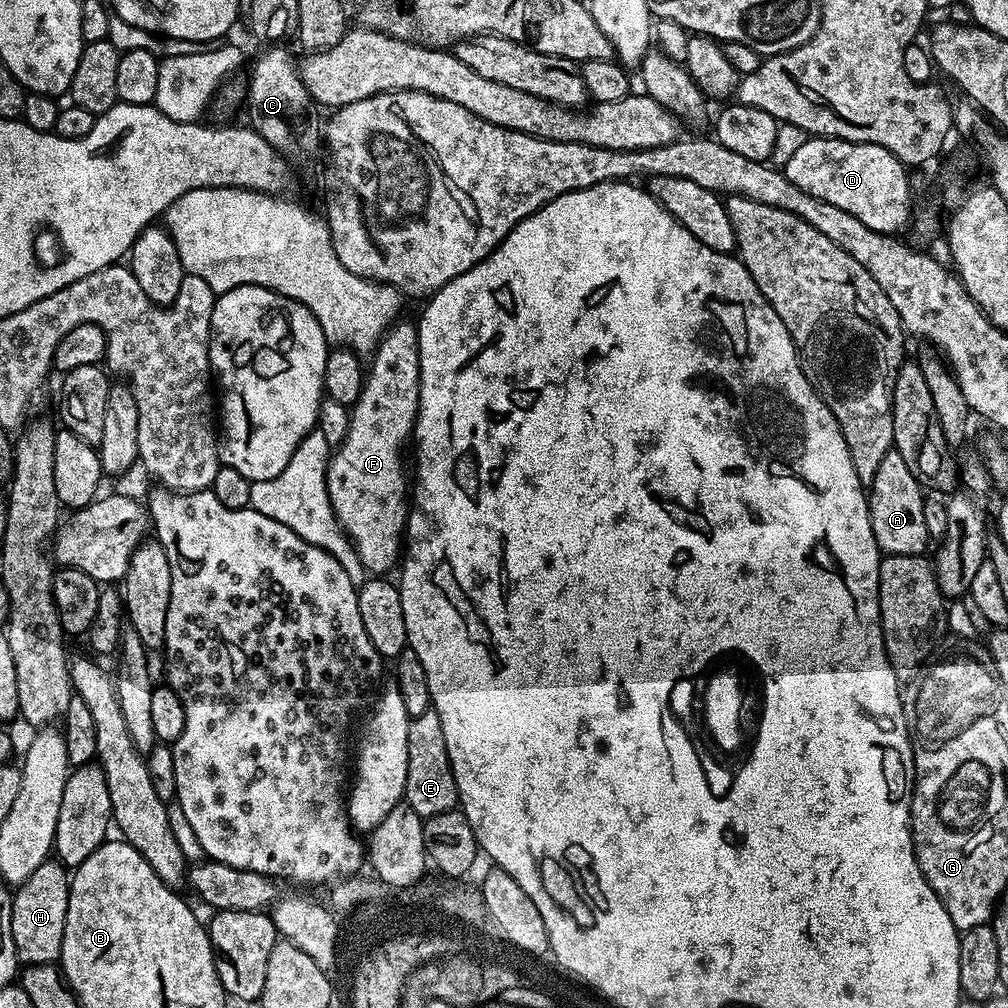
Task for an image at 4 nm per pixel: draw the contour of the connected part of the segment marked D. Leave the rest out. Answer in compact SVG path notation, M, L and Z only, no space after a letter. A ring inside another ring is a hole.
M808 138L792 155L790 162L783 164L782 171L790 182L794 182L794 186L806 190L806 194L822 202L830 202L830 206L838 206L838 210L846 210L846 214L854 214L854 218L858 218L862 226L870 226L870 230L896 234L899 233L899 228L908 224L908 203L914 200L909 191L908 173L905 165L882 146L855 144L849 140L831 138Z

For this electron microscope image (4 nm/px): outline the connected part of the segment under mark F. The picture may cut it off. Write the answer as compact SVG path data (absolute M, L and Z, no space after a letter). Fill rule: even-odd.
M405 318L397 319L396 323L392 325L391 328L388 329L387 332L385 332L384 337L380 339L379 344L376 346L376 351L374 355L371 357L372 360L372 369L371 366L367 369L366 375L364 377L364 388L360 392L360 397L357 398L355 404L351 405L350 408L350 415L349 415L349 429L346 430L344 441L342 441L339 444L339 447L335 449L331 453L329 462L328 462L328 473L326 474L326 490L328 491L328 497L330 498L330 506L334 510L334 514L336 515L336 521L340 523L340 527L343 528L346 535L348 535L349 540L352 541L352 545L354 546L354 550L358 554L358 558L360 559L360 562L362 566L364 567L365 573L368 574L388 574L388 571L391 570L392 567L395 569L397 567L398 561L401 559L402 556L402 537L405 535L406 532L406 521L408 518L408 514L410 511L410 504L409 501L406 499L406 492L404 496L404 443L409 443L410 437L413 435L415 426L416 426L416 412L418 409L420 409L420 351L418 350L418 338L416 337L416 329L417 325L415 323L412 324L408 320L404 320Z

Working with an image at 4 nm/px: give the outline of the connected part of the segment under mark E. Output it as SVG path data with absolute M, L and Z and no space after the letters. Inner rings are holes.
M435 709L413 717L407 728L407 776L404 787L405 803L424 820L453 810L459 803L457 783L449 764L445 735L442 734L441 719Z

